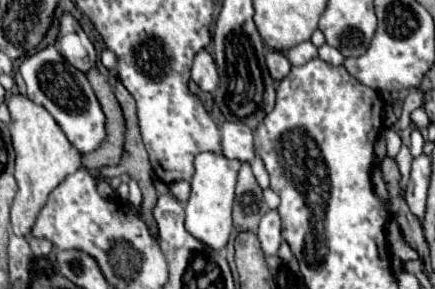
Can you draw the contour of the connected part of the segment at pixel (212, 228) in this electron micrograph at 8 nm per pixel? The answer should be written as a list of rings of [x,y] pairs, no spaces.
[[[204,151],[194,157],[194,175],[192,175],[192,193],[186,203],[186,229],[208,247],[222,249],[228,243],[232,233],[232,203],[234,203],[234,187],[240,163],[226,159],[222,153]]]

